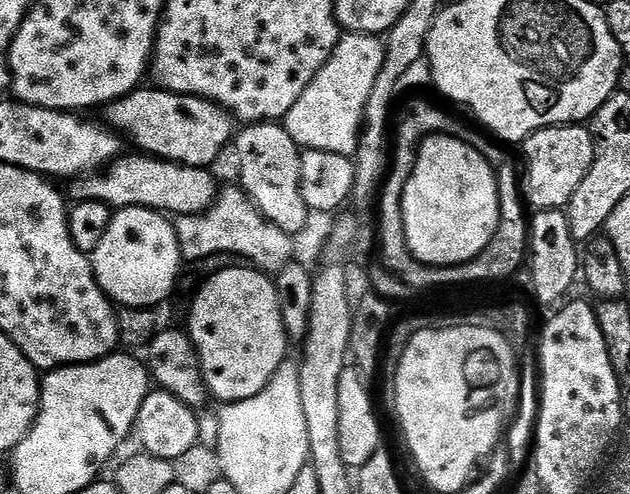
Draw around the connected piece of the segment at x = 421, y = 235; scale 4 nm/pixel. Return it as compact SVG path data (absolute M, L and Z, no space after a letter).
M438 134L422 139L417 151L417 161L405 181L402 198L402 218L407 246L416 260L447 268L465 264L475 258L491 242L499 226L499 176L495 169L467 142L457 136Z

